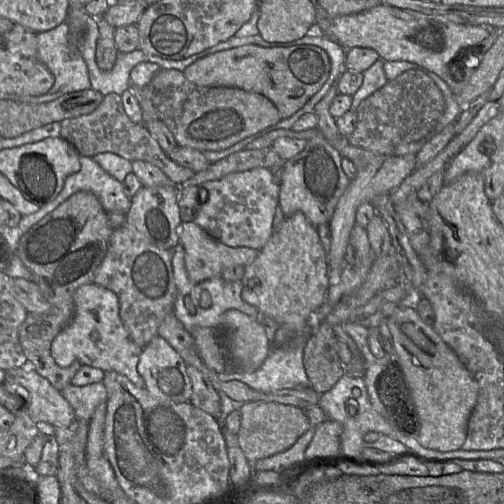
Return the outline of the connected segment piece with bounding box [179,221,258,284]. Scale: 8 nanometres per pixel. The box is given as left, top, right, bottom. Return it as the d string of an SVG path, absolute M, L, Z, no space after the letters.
M194 221L182 222L179 227L180 243L184 248L185 267L190 281L202 281L221 276L222 271L234 265L247 266L254 261L258 250L249 247L230 247L211 237Z

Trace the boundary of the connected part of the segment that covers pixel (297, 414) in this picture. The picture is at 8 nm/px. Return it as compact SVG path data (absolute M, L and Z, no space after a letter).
M251 401L240 407L241 423L238 443L250 463L280 453L291 447L308 429L304 410L277 402Z

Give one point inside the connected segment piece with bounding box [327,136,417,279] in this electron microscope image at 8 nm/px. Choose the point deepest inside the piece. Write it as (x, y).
(377, 174)

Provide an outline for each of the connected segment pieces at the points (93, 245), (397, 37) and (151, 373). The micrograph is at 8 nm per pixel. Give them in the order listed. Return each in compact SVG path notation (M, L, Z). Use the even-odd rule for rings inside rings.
M78 191L34 224L19 240L15 255L32 274L51 310L46 314L30 312L18 330L19 342L27 358L28 366L46 378L58 391L71 384L72 378L82 364L74 361L67 367L59 366L51 355L51 344L54 338L70 323L74 314L74 293L82 285L93 283L95 271L102 263L110 242L113 228L108 220L108 213L103 209L98 198L91 192Z
M380 4L361 13L333 17L328 28L321 33L345 49L372 48L383 61L416 63L437 74L452 89L449 72L457 77L464 66L461 62L462 54L454 62L456 54L467 49L472 51L472 48L481 46L482 42L489 37L490 29L481 25L456 24L445 15L427 15L414 10Z
M158 335L142 348L137 370L153 397L174 403L189 402L192 383L187 364L164 338Z

